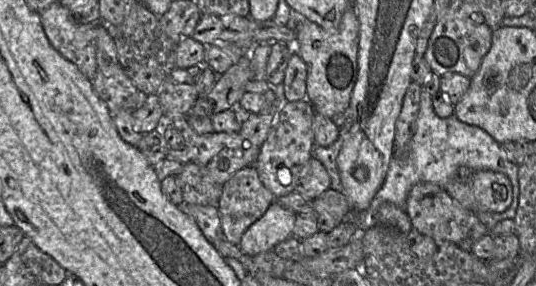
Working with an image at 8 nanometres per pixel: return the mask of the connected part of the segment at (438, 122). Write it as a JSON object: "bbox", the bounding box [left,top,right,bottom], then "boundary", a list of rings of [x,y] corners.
{"bbox":[350,89,519,231],"boundary":[[[421,89],[420,108],[416,120],[416,131],[409,142],[409,151],[405,159],[394,156],[390,161],[386,177],[381,187],[373,197],[370,206],[363,212],[355,213],[350,209],[351,219],[359,231],[364,231],[374,224],[374,214],[384,202],[389,202],[404,210],[411,188],[418,182],[431,182],[444,188],[449,180],[459,178],[460,167],[467,167],[471,171],[494,171],[505,174],[513,188],[511,205],[501,213],[472,212],[489,231],[504,219],[514,220],[519,203],[519,166],[509,162],[496,142],[483,129],[461,122],[455,115],[440,118],[436,115],[432,105],[432,96]]]}

